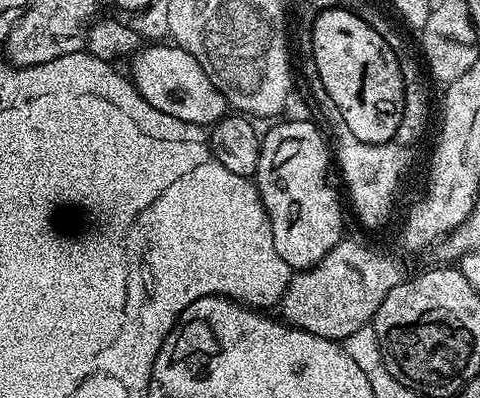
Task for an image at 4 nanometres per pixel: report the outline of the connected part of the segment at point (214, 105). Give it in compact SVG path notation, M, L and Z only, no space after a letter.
M154 42L142 46L133 53L130 64L130 76L134 79L134 88L155 108L174 120L183 120L186 124L206 124L213 126L216 121L227 115L226 99L212 86L208 74L183 48L170 42Z

